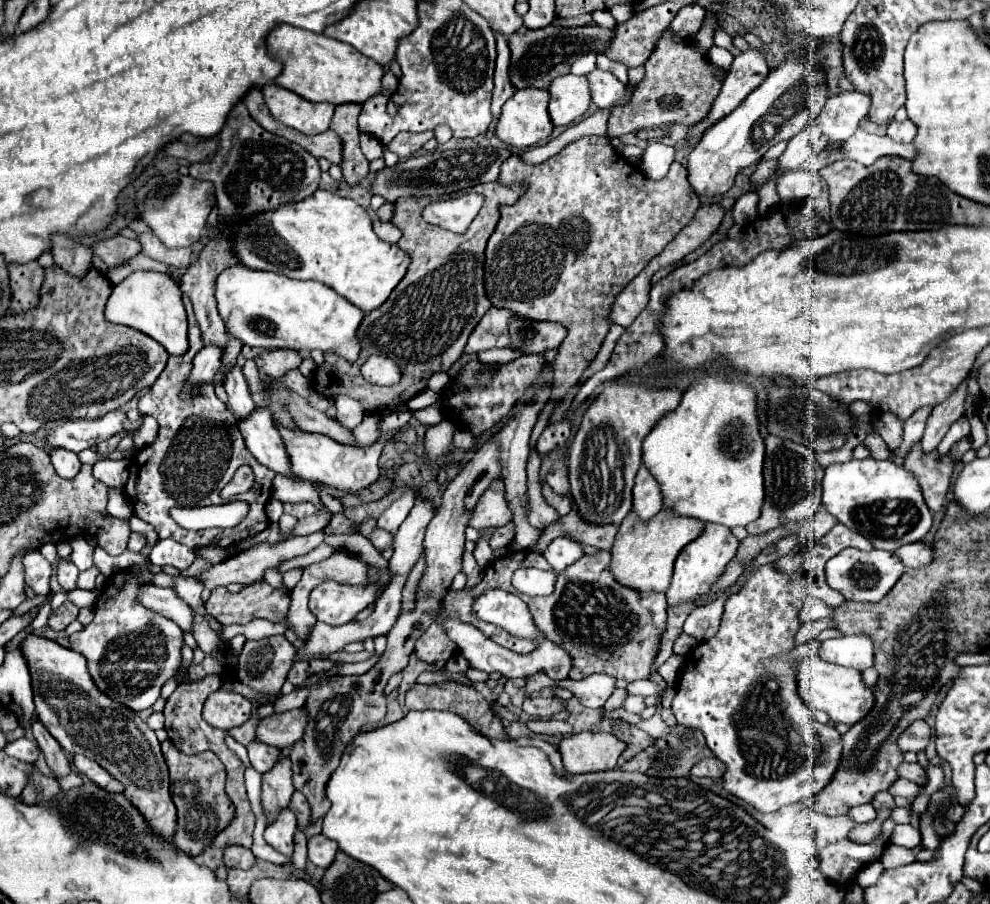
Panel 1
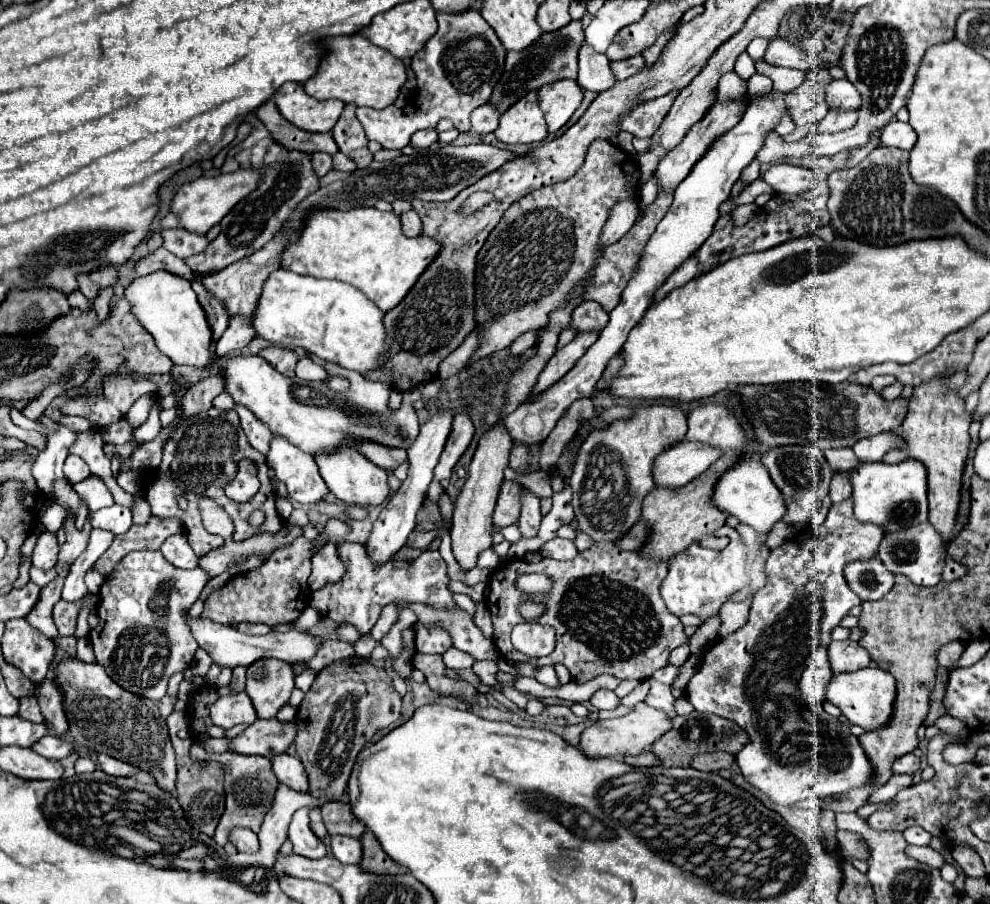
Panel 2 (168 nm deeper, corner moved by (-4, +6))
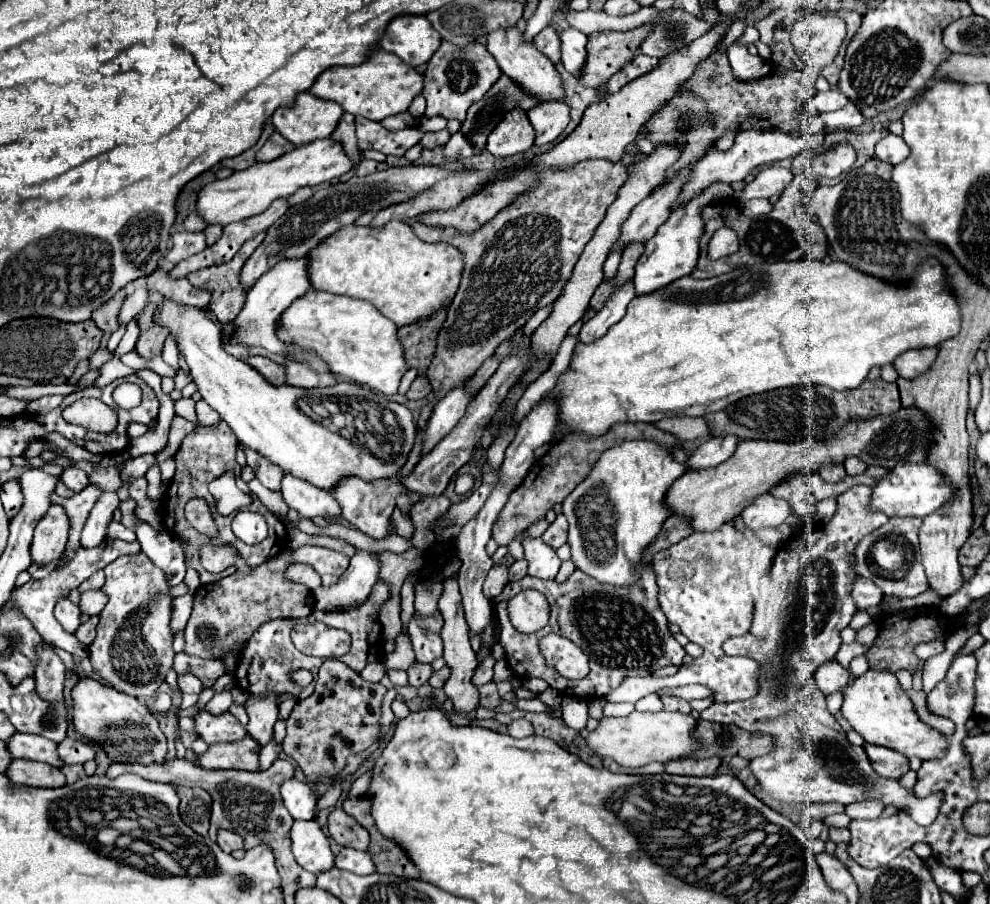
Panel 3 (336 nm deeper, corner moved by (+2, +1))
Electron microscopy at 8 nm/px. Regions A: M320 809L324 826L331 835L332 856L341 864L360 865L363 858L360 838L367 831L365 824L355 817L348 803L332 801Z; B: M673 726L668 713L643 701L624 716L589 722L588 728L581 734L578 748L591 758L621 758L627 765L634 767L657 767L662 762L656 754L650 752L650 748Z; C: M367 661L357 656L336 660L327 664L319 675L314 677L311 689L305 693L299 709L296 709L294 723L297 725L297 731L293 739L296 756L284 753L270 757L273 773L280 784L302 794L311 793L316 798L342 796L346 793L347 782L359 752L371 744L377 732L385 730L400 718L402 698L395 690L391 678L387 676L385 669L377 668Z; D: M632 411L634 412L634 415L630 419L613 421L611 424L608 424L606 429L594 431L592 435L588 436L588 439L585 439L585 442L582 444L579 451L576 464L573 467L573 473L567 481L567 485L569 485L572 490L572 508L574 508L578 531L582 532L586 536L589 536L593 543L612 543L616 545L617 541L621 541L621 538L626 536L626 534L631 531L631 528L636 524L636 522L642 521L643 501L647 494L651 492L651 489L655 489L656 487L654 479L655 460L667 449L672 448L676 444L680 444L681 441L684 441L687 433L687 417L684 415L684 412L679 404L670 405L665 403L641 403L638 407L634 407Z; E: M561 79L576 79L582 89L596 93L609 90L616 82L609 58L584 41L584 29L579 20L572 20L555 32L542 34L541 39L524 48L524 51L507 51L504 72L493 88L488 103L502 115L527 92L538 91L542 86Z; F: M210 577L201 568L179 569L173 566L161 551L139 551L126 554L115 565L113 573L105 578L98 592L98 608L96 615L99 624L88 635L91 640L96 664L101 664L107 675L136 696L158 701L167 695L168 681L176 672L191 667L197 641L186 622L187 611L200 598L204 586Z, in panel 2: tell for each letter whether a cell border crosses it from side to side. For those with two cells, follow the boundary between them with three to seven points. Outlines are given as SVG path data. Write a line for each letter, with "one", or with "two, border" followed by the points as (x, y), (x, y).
A: two, border (331, 836), (336, 834), (349, 835), (359, 839)
B: two, border (649, 751), (642, 751), (638, 755), (628, 754), (622, 758)
C: two, border (295, 756), (306, 772), (310, 792)
D: one
E: two, border (583, 40), (576, 56), (576, 78)
F: one

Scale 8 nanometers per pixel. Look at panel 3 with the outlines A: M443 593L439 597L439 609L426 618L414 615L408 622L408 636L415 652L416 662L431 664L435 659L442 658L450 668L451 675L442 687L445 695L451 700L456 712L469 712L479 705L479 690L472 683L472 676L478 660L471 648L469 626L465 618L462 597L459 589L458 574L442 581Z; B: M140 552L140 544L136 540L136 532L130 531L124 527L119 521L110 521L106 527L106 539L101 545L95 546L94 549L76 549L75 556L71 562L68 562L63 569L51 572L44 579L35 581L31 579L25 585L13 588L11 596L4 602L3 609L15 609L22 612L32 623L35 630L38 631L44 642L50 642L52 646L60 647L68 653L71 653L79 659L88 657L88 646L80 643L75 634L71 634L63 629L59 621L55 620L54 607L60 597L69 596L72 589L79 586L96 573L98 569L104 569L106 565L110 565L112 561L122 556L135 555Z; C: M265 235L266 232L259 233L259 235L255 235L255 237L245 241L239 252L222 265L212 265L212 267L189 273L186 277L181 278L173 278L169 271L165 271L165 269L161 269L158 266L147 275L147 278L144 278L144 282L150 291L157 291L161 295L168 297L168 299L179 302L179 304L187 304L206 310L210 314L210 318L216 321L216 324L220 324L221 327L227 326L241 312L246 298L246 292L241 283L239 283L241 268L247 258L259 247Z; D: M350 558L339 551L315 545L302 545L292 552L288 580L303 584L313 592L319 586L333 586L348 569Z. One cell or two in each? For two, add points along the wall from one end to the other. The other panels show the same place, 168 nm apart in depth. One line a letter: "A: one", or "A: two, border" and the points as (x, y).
A: two, border (438, 609), (443, 619), (439, 634), (443, 644), (442, 657)
B: two, border (106, 538), (118, 538), (128, 542), (135, 540)
C: two, border (185, 278), (194, 286), (207, 289), (210, 292), (210, 301), (206, 310)
D: two, border (292, 563), (308, 563), (319, 575), (322, 585)

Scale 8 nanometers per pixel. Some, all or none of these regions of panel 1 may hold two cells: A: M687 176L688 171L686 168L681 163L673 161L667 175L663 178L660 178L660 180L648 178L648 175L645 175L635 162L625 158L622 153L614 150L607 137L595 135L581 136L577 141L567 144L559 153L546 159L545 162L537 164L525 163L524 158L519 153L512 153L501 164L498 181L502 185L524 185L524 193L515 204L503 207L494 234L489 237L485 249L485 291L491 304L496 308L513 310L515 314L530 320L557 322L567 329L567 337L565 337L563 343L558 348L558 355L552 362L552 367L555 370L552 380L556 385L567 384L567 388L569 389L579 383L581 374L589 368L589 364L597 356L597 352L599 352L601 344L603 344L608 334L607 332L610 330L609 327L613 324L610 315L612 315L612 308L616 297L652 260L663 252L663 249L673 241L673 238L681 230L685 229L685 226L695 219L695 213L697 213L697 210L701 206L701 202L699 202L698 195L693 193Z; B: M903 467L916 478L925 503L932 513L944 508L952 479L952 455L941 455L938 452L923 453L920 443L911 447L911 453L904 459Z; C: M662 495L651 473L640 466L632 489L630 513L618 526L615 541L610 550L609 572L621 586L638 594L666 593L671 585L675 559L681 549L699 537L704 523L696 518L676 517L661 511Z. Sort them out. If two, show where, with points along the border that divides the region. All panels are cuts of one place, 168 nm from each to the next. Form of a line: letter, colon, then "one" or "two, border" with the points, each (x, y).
A: one
B: one
C: two, border (660, 511), (647, 521), (643, 521), (632, 511), (630, 512)

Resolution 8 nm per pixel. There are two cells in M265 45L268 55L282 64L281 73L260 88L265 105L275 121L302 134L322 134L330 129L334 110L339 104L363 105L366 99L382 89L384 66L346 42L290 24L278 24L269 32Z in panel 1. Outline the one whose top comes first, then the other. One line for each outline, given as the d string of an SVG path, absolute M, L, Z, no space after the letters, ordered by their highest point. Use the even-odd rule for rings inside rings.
M278 24L269 32L265 45L268 55L282 64L281 73L273 83L309 102L330 103L335 107L348 103L363 105L366 99L382 89L384 66L365 57L346 42L290 24Z
M273 81L260 89L275 121L308 135L322 134L330 129L334 104L309 102Z

